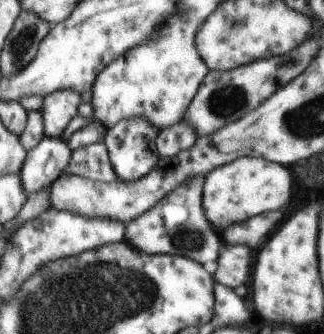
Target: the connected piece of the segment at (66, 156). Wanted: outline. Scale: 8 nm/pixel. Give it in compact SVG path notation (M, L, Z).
M46 137L37 147L30 148L21 170L26 198L43 188L50 188L67 168L71 156L68 141L62 138Z

